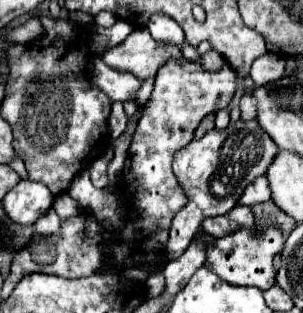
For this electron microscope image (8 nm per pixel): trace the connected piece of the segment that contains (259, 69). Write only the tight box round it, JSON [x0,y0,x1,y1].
[249,52,285,86]

